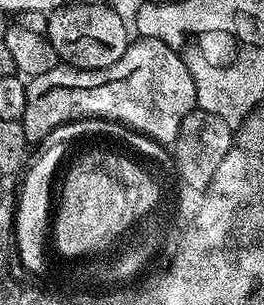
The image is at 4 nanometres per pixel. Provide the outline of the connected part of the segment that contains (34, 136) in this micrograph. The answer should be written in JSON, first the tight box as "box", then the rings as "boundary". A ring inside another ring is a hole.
{"box":[22,38,196,145],"boundary":[[[136,38],[121,53],[113,65],[105,69],[93,69],[86,71],[80,67],[60,65],[54,67],[49,73],[41,73],[41,77],[30,80],[27,83],[27,96],[25,97],[25,113],[22,117],[25,137],[28,144],[42,144],[44,137],[57,125],[68,123],[74,119],[113,119],[130,127],[132,131],[138,131],[147,135],[150,139],[164,145],[174,144],[177,133],[181,129],[181,121],[189,112],[196,110],[195,86],[189,69],[185,69],[185,61],[169,45],[165,45],[156,39]]]}

